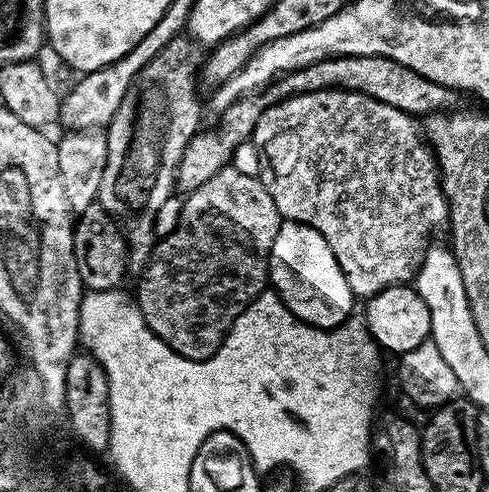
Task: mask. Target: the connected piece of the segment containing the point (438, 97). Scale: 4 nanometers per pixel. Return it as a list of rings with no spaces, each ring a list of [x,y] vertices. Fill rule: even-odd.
[[[331,56],[327,60],[313,62],[296,72],[287,72],[280,76],[279,79],[268,84],[266,88],[252,95],[241,97],[218,117],[217,122],[219,122],[219,125],[212,132],[206,132],[206,130],[196,132],[194,138],[189,142],[189,146],[185,146],[185,152],[179,162],[177,171],[178,187],[183,187],[182,191],[184,193],[192,192],[197,186],[209,182],[209,178],[213,178],[213,174],[217,174],[222,168],[228,167],[232,163],[231,155],[246,140],[248,143],[254,137],[255,127],[261,118],[261,114],[265,114],[268,110],[282,105],[291,96],[305,96],[317,92],[326,92],[329,88],[342,88],[345,92],[364,92],[367,96],[377,98],[402,112],[409,112],[416,118],[424,117],[432,112],[446,112],[456,107],[456,89],[446,88],[437,82],[433,82],[429,78],[417,74],[417,70],[409,70],[409,66],[401,66],[401,62],[393,62],[393,58],[385,58],[384,56]]]

